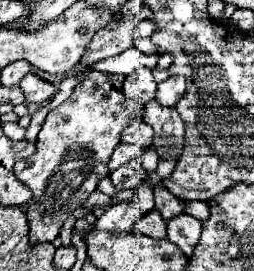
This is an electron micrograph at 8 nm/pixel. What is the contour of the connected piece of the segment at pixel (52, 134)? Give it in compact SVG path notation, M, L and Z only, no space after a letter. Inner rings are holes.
M90 71L60 107L48 113L38 139L36 153L16 161L16 177L30 187L32 199L28 203L28 227L30 241L44 243L54 241L68 215L78 209L98 183L110 173L108 159L120 141L122 129L144 113L144 107L122 93L124 75Z

